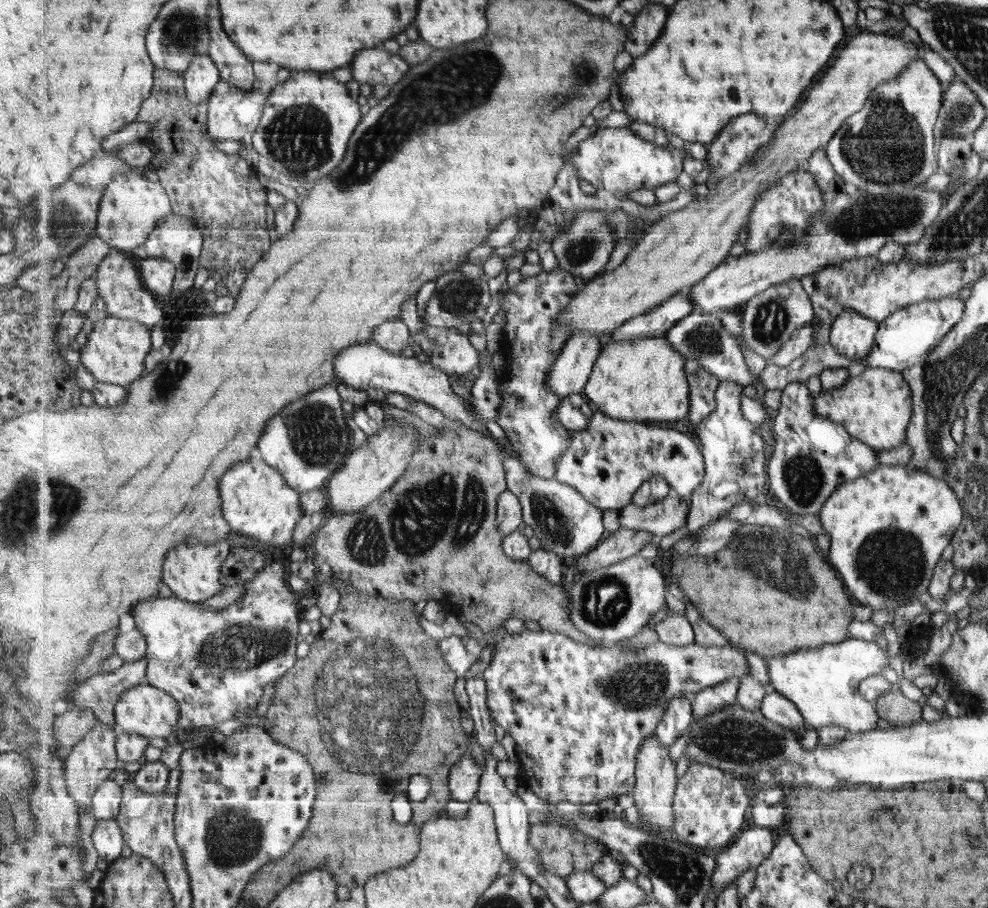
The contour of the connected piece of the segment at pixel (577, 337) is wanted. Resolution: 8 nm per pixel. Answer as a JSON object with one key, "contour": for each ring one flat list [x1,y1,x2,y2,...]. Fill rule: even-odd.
{"contour":[[591,332,574,334,549,375,550,388,563,398,582,395,602,350,600,336]]}

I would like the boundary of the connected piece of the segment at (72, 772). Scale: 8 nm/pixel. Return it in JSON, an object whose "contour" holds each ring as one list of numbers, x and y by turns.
{"contour":[[103,721,93,725,91,732,87,733,83,740,77,743,64,759,65,776,69,794,75,799,80,808,85,807,92,813,93,797,97,787,112,777,113,770,119,766,116,739,119,730]]}

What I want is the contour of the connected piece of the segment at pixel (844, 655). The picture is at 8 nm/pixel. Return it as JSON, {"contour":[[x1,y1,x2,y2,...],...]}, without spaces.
{"contour":[[885,623,882,628,887,646,887,650,885,651,881,650,881,648,875,644,875,641,849,638,839,643,825,643,825,645,819,645,819,647,807,647,807,649,799,649,799,651,793,651,793,653,786,655,775,655,771,658,767,658,766,666,771,689,781,692,781,694,787,696,791,702,795,702,805,718,807,727,814,727,816,730,825,726,840,727,849,729,851,735,877,730,877,720,882,717,879,716,876,704,869,702,869,700,859,692,859,684,870,676,881,674,881,669,884,666,889,666,888,656,894,654,899,655,903,648,901,638,897,636,891,624]]}

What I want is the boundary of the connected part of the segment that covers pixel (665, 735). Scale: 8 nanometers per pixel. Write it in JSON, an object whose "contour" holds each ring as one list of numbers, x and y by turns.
{"contour":[[681,696,673,698,667,706,667,714,657,728,657,736,661,746,671,748,677,738,681,737,688,729,693,720,693,698]]}

